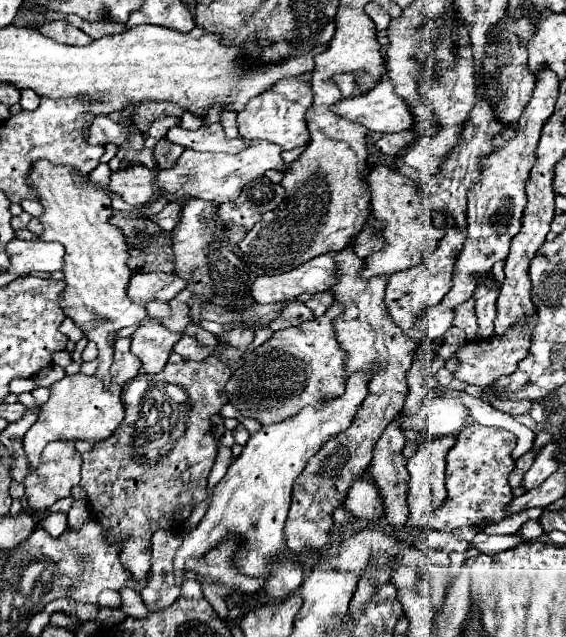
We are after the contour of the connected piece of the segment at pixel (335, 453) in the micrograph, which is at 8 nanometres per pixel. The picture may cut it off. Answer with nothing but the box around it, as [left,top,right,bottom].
[284,235,416,553]

